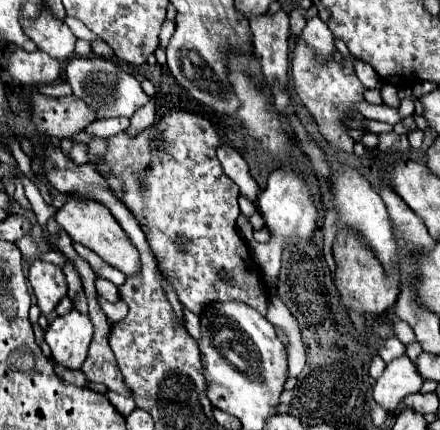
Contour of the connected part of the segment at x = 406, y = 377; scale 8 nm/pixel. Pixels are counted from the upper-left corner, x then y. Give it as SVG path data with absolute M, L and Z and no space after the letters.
M407 356L397 358L385 366L385 372L377 378L373 390L373 398L383 410L397 412L409 394L421 390L423 378L419 378L419 372L413 366L415 364Z

